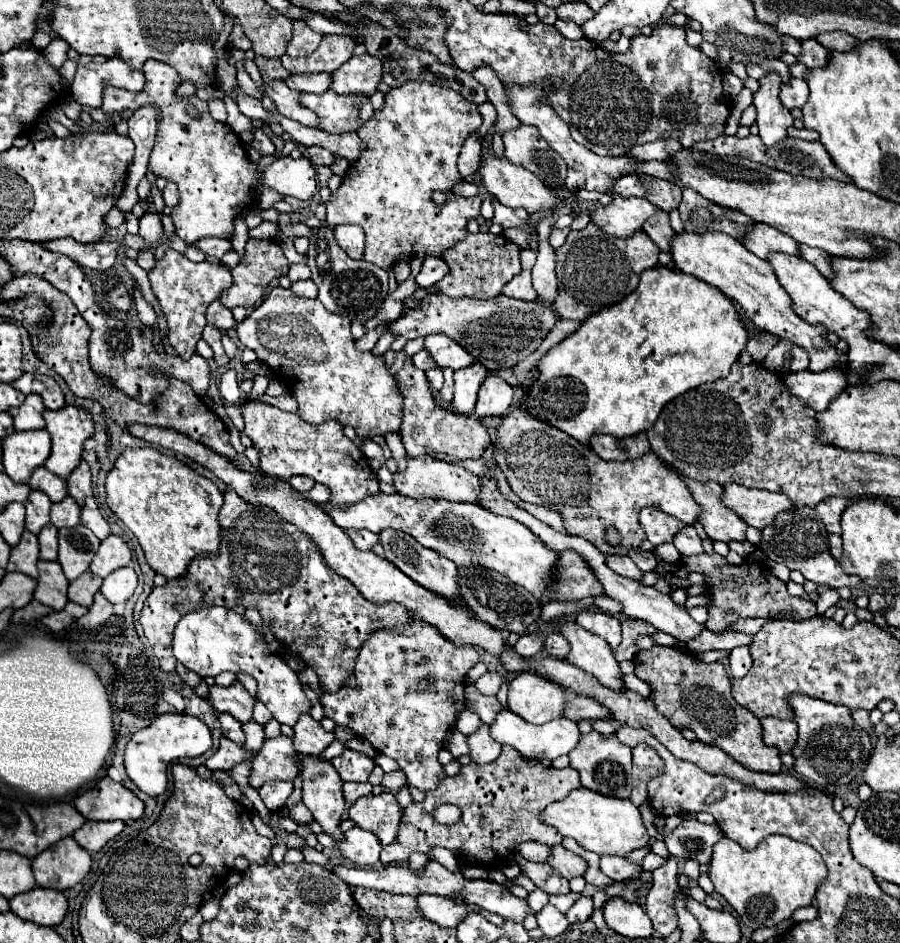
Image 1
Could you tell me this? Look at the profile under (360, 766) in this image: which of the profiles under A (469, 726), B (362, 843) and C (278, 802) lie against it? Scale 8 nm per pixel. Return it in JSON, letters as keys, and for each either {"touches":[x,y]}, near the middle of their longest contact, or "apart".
{"A":"apart","B":"apart","C":"apart"}

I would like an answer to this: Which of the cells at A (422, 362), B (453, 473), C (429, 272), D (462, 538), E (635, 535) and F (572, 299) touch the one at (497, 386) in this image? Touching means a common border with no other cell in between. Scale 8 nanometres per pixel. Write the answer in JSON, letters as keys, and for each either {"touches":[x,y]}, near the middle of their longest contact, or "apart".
{"A":"apart","B":"apart","C":"apart","D":"apart","E":{"touches":[508,411]},"F":"apart"}

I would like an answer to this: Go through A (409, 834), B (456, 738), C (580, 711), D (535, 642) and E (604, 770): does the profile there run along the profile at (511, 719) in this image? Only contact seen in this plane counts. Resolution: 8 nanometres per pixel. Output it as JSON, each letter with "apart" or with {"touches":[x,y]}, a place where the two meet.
{"A":{"touches":[520,753]},"B":"apart","C":{"touches":[569,719]},"D":"apart","E":{"touches":[576,744]}}

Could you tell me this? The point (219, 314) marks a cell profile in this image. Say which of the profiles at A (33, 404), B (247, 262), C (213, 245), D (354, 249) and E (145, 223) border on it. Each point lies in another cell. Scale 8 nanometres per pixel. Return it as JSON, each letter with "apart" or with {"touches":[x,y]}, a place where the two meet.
{"A":"apart","B":{"touches":[224,305]},"C":"apart","D":"apart","E":"apart"}

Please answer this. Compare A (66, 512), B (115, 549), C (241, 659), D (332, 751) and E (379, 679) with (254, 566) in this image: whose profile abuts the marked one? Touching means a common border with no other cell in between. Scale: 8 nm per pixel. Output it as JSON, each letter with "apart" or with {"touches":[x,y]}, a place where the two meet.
{"A":"apart","B":"apart","C":{"touches":[187,614]},"D":"apart","E":{"touches":[371,634]}}

